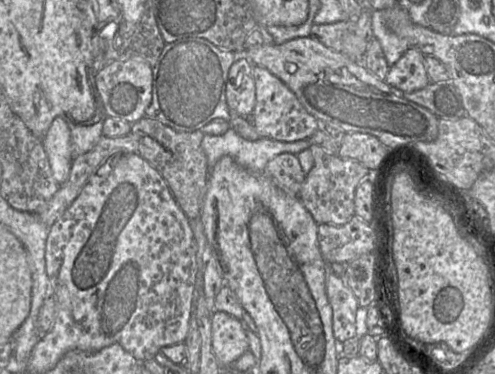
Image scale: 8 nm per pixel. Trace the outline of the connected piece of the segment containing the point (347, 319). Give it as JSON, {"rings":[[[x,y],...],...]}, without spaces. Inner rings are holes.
{"rings":[[[326,263],[326,294],[333,310],[333,334],[343,342],[356,336],[356,312],[359,303],[341,278],[345,264]]]}

